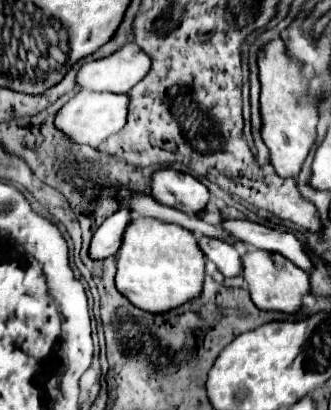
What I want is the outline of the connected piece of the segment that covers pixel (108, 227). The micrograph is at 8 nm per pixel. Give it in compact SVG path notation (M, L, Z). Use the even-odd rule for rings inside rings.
M127 208L115 212L109 216L101 228L95 232L91 246L89 246L89 256L91 260L107 260L109 256L115 256L123 238L123 228L127 226L127 220L131 220L131 212Z

